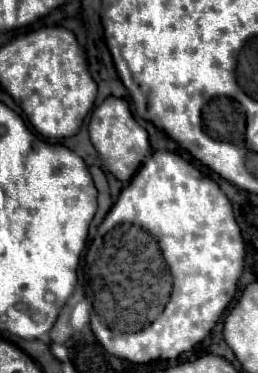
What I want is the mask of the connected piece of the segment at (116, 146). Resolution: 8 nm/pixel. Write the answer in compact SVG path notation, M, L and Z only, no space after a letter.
M108 96L98 108L94 108L90 122L88 122L88 132L90 132L90 140L94 148L98 150L98 156L102 158L104 168L112 172L120 182L130 182L130 178L136 174L136 168L140 168L140 164L150 154L148 134L134 120L130 106L124 98Z

